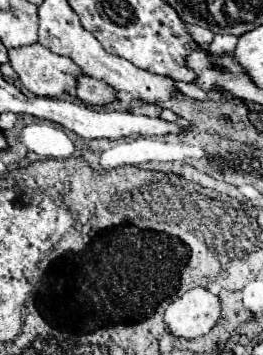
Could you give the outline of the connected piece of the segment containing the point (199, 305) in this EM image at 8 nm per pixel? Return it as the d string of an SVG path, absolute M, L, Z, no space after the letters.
M193 287L165 311L165 325L173 335L195 339L213 329L221 315L221 299L205 287Z

